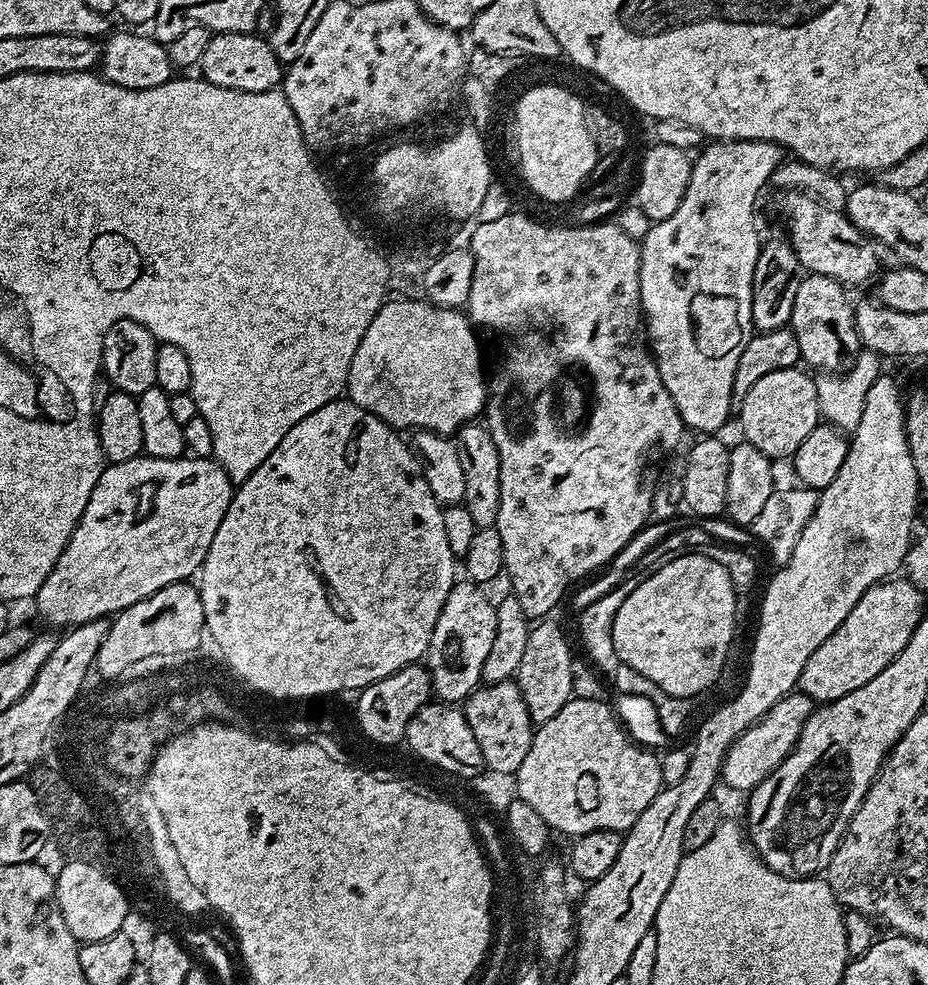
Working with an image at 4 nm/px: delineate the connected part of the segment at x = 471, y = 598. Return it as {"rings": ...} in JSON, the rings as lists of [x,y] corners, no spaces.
{"rings":[[[457,582],[450,590],[446,602],[442,606],[442,614],[438,614],[438,622],[434,622],[434,634],[428,643],[426,667],[432,676],[433,693],[441,701],[453,706],[459,705],[476,691],[481,683],[482,666],[490,654],[490,646],[494,643],[496,633],[496,604],[488,601],[483,587],[471,582]]]}

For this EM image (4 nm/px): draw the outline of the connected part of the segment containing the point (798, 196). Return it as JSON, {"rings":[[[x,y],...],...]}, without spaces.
{"rings":[[[788,190],[781,196],[784,197],[780,200],[780,212],[784,215],[785,222],[788,223],[786,238],[792,244],[794,254],[798,254],[798,262],[805,273],[829,276],[845,286],[864,284],[868,279],[871,281],[877,275],[878,265],[874,256],[873,241],[865,236],[863,232],[857,230],[849,222],[843,211],[836,208],[827,208],[813,196],[807,196],[805,192]]]}

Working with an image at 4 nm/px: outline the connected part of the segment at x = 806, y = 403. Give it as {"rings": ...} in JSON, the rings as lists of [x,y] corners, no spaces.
{"rings":[[[799,367],[786,370],[774,370],[774,374],[766,374],[766,378],[758,378],[755,386],[750,386],[746,398],[739,401],[738,416],[740,412],[740,428],[744,431],[743,439],[750,446],[758,446],[762,454],[766,454],[773,462],[787,461],[802,446],[802,442],[810,435],[810,430],[821,423],[822,417],[818,404],[818,390],[816,381],[812,376],[808,377],[807,371],[800,372]]]}

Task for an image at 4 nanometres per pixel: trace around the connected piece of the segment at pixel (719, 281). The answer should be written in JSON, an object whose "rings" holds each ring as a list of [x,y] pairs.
{"rings":[[[733,140],[709,143],[700,154],[692,161],[690,186],[686,188],[682,206],[670,218],[655,221],[639,245],[640,307],[658,374],[662,374],[666,390],[674,398],[678,414],[691,431],[693,428],[700,432],[696,434],[716,434],[728,415],[731,412],[733,415],[732,387],[738,358],[742,358],[742,350],[746,350],[746,342],[754,334],[752,279],[762,236],[756,233],[756,212],[752,207],[760,187],[771,181],[786,152],[774,142]]]}

